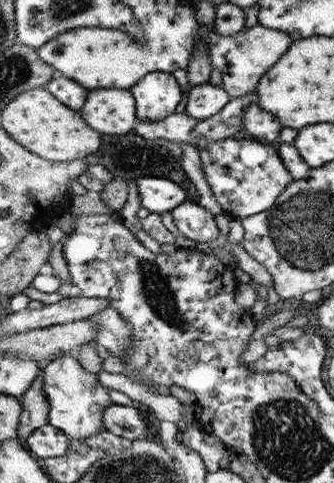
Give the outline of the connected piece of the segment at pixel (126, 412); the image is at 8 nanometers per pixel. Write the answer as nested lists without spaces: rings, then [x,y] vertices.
[[[111,404],[111,408],[105,412],[105,425],[117,436],[135,442],[143,442],[143,437],[147,433],[141,406]]]

